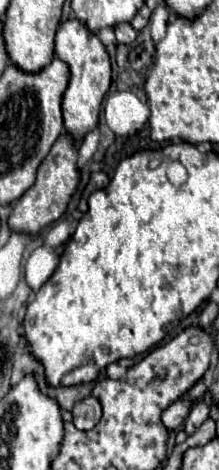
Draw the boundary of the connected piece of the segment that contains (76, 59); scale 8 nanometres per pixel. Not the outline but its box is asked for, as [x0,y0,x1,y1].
[56,17,112,141]

